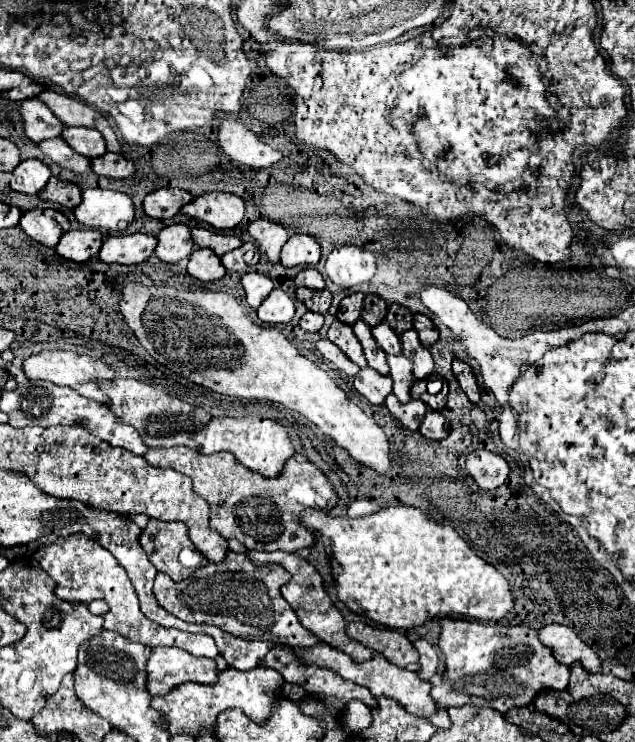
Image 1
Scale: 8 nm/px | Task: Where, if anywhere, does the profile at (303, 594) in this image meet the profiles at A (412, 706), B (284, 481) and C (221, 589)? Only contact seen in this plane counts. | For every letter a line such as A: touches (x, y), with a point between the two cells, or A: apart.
A: touches (348, 654)
B: touches (271, 551)
C: touches (283, 596)

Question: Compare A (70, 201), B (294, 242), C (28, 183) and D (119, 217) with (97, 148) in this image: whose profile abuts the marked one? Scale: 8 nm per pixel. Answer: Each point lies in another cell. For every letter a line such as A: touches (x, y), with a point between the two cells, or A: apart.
A: apart
B: apart
C: apart
D: apart

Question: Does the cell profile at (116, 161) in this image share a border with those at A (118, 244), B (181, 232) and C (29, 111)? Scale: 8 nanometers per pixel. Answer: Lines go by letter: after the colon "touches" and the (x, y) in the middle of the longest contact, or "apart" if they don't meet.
A: apart
B: apart
C: apart

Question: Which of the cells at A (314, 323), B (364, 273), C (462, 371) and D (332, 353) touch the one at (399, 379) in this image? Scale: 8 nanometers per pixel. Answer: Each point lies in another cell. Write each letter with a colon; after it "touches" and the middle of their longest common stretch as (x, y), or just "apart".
A: apart
B: apart
C: apart
D: apart

